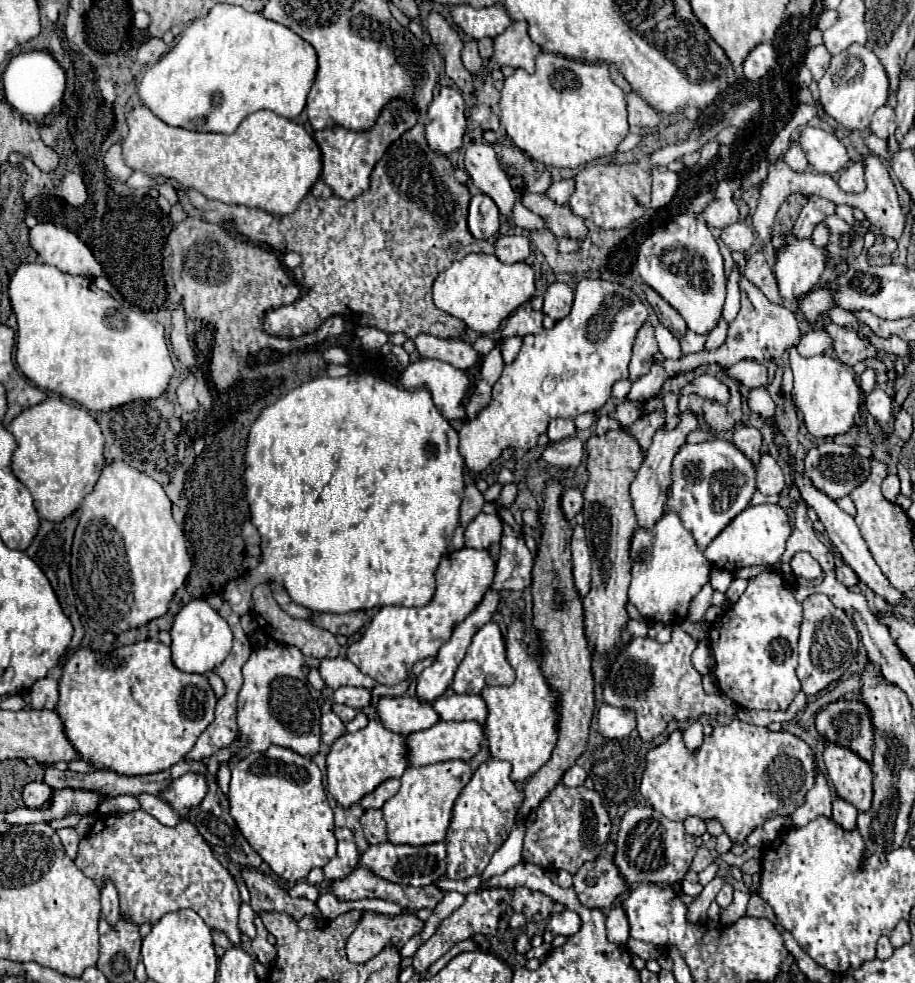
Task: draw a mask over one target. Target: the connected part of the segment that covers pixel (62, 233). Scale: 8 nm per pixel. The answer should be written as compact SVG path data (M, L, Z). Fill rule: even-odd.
M38 223L30 229L30 245L44 263L54 265L68 275L80 275L88 279L102 275L102 267L94 259L92 251L64 227Z

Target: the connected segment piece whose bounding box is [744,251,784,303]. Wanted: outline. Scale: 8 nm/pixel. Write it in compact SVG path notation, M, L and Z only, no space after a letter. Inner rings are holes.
M760 251L750 255L750 259L746 263L746 269L744 269L744 277L748 281L756 283L756 287L760 287L760 291L768 297L768 301L784 303L782 295L778 293L778 285L776 285L776 277L772 273L772 267L766 263L766 259Z

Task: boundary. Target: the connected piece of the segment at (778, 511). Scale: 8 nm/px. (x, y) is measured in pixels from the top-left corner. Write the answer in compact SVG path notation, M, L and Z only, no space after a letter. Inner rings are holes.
M756 505L746 507L742 513L738 513L722 531L720 535L704 549L704 557L718 569L726 569L730 573L740 571L748 565L760 565L760 563L778 563L780 557L786 551L786 541L792 533L790 521L786 511L780 505Z

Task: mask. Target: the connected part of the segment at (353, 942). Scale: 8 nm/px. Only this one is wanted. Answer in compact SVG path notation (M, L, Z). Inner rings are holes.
M366 911L348 937L346 955L352 963L368 963L374 955L378 955L386 945L396 945L398 949L416 933L420 933L424 921L412 915L388 917Z

